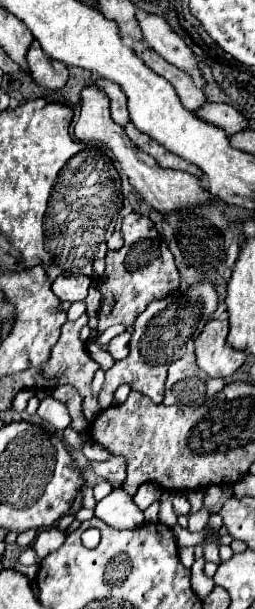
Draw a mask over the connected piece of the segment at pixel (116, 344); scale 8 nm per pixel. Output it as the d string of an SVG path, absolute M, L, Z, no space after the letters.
M125 332L125 334L119 334L115 336L111 342L109 342L109 354L115 358L115 360L123 360L127 354L129 354L129 338L131 338L131 332Z

